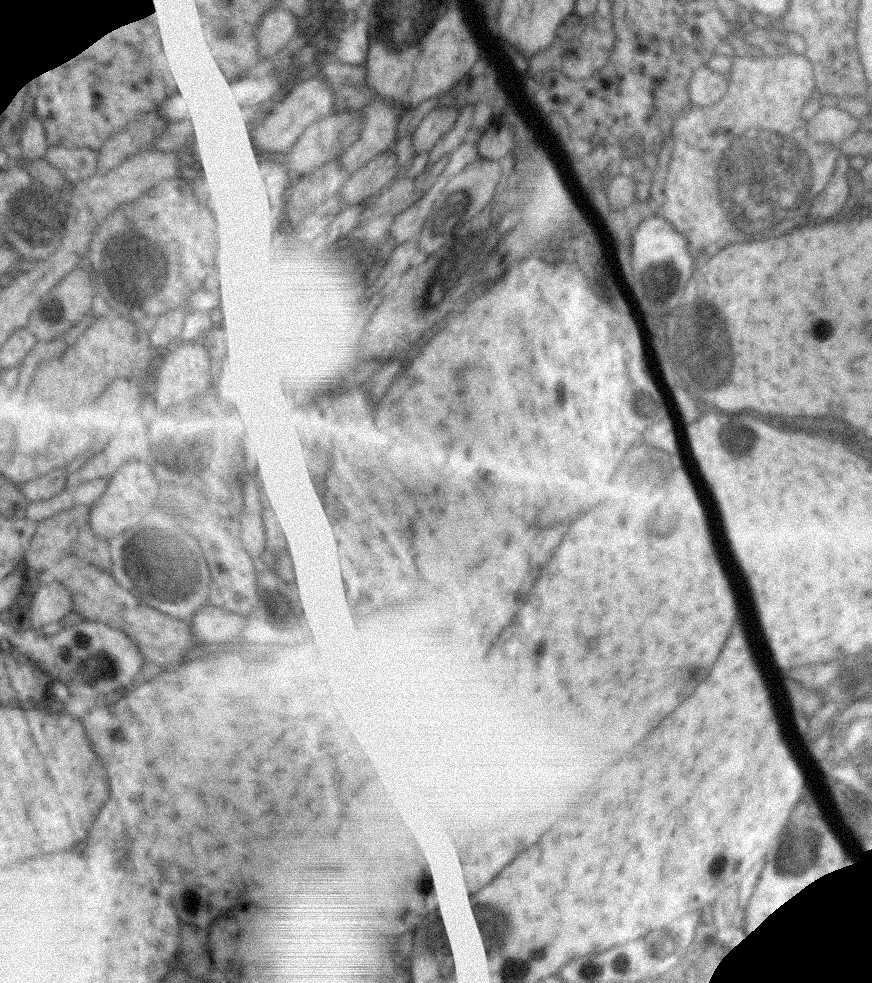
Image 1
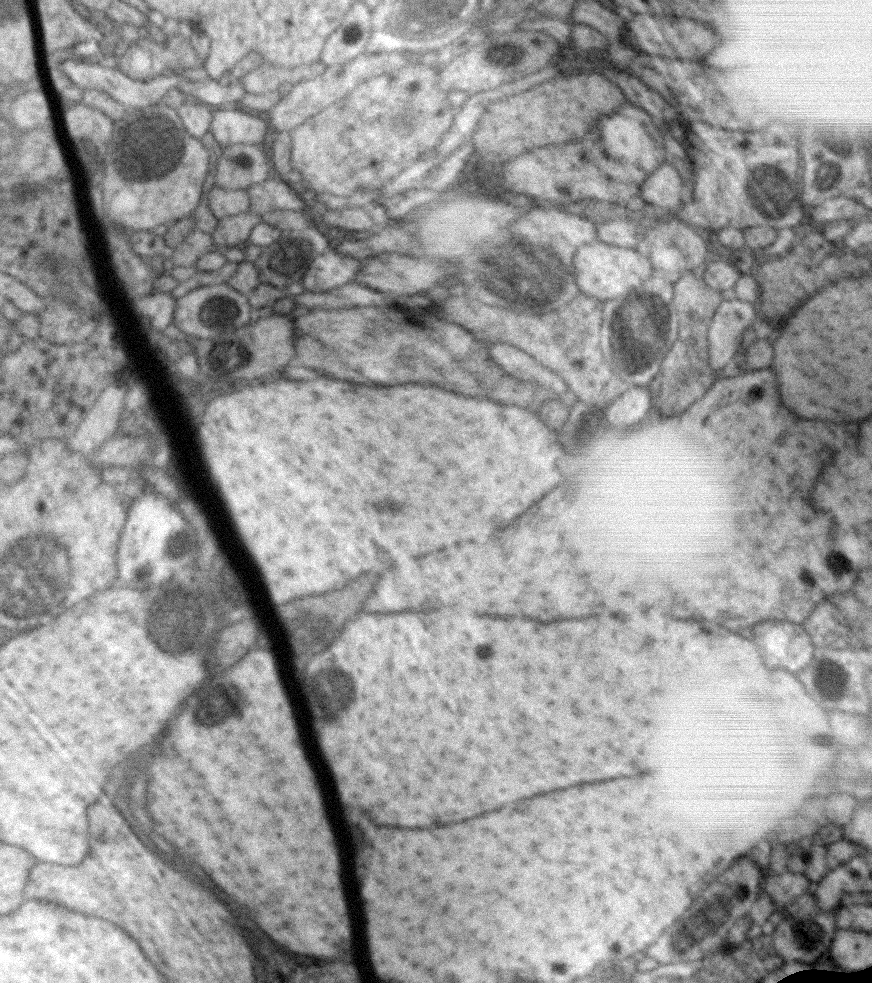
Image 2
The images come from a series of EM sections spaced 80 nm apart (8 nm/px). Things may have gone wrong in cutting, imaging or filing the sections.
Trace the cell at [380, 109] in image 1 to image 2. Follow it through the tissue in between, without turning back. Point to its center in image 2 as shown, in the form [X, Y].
[223, 203]

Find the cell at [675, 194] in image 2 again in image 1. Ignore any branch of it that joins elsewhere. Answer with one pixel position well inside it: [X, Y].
[47, 486]

